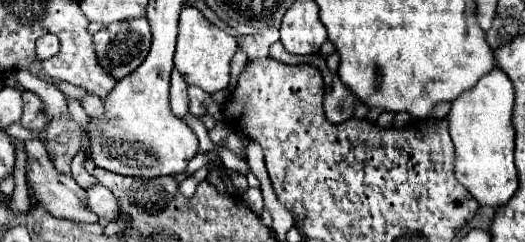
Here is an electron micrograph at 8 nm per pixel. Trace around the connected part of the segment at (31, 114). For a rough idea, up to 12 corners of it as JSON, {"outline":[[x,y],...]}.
{"outline":[[22,89],[24,115],[20,123],[44,131],[44,103],[32,91]]}

